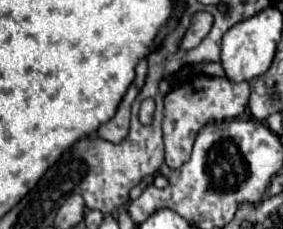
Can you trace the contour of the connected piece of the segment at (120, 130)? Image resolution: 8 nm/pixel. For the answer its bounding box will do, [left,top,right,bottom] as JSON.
[97,59,147,143]

